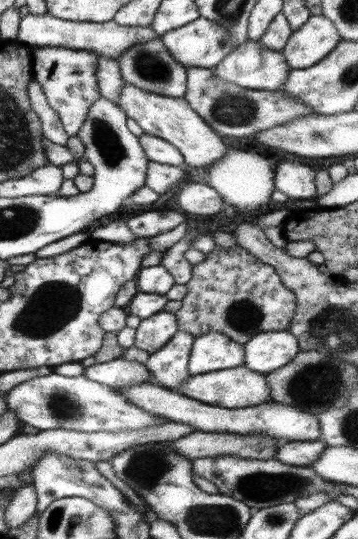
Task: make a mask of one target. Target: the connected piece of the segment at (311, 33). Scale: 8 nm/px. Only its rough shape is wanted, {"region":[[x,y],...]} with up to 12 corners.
{"region":[[311,16],[281,52],[291,70],[327,57],[341,40],[329,18]]}

